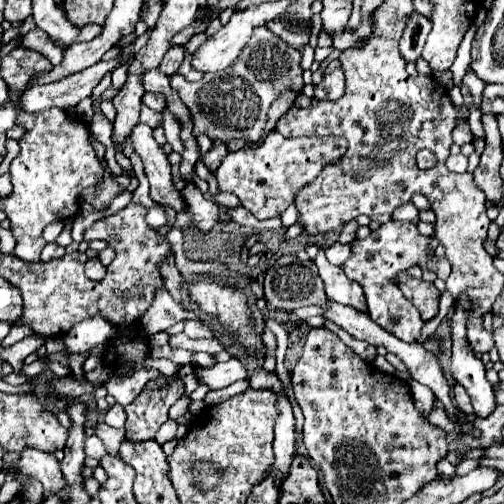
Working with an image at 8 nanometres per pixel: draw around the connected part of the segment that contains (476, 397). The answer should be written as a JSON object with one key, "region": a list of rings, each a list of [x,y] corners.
{"region":[[[467,299],[455,303],[455,315],[451,323],[451,337],[453,337],[453,363],[451,373],[455,381],[459,381],[469,397],[477,417],[489,417],[495,411],[495,395],[491,383],[485,379],[485,365],[477,355],[473,355],[471,347],[467,345],[465,323],[467,323]]]}

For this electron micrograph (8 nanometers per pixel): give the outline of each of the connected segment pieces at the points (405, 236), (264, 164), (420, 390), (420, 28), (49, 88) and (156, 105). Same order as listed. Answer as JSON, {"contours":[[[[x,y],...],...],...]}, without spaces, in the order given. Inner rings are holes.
{"contours":[[[[387,221],[377,231],[371,231],[369,237],[365,237],[361,241],[357,241],[357,239],[351,241],[351,257],[343,263],[345,275],[363,287],[371,319],[381,329],[389,331],[391,335],[395,335],[397,339],[407,341],[407,343],[413,343],[419,337],[421,327],[425,323],[417,315],[417,309],[411,307],[411,303],[407,303],[407,299],[403,297],[399,283],[397,283],[397,275],[401,271],[407,271],[409,267],[415,267],[415,265],[419,265],[421,269],[437,273],[437,277],[443,281],[451,273],[449,259],[437,257],[435,253],[429,253],[427,247],[429,247],[429,237],[423,237],[417,231],[415,223]],[[395,321],[399,321],[399,323],[395,323]]],[[[277,131],[267,135],[265,143],[257,149],[239,149],[229,153],[215,173],[217,189],[235,193],[249,213],[257,219],[271,219],[281,215],[293,201],[295,195],[311,183],[325,165],[335,165],[347,151],[343,137],[283,137]],[[253,197],[253,199],[247,199]]],[[[409,381],[409,389],[411,389],[411,395],[413,395],[413,401],[415,401],[415,407],[421,411],[423,417],[427,417],[431,413],[431,407],[433,407],[433,391],[429,391],[429,387],[417,383],[417,381]]],[[[413,11],[409,21],[407,21],[407,27],[403,31],[403,37],[401,37],[401,55],[405,61],[417,61],[421,57],[421,51],[423,51],[423,45],[425,45],[425,39],[431,31],[431,23],[425,15]]],[[[131,55],[115,57],[107,63],[101,61],[81,73],[69,75],[55,83],[35,85],[29,91],[25,91],[25,95],[21,95],[21,107],[25,107],[25,111],[45,111],[45,107],[61,107],[61,109],[75,107],[81,99],[91,95],[93,87],[107,73],[113,73],[119,65],[127,63],[129,59],[131,59]]],[[[145,93],[145,95],[143,95],[143,103],[145,103],[149,109],[159,111],[159,113],[165,109],[165,107],[163,107],[163,105],[165,105],[165,99],[161,99],[159,95],[153,95],[153,93]]]]}

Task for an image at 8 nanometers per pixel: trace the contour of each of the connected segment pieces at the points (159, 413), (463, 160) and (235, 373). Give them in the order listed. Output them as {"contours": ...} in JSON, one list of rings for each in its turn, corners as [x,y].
{"contours":[[[[173,383],[169,391],[143,391],[125,407],[125,437],[133,441],[155,439],[157,429],[167,421],[169,407],[185,393],[183,383]]],[[[463,153],[459,155],[449,155],[445,161],[445,167],[455,173],[465,173],[467,171],[467,157]]],[[[229,359],[227,363],[215,363],[211,367],[195,367],[193,375],[199,385],[207,385],[209,389],[223,389],[239,379],[247,379],[247,369],[241,361]]]]}

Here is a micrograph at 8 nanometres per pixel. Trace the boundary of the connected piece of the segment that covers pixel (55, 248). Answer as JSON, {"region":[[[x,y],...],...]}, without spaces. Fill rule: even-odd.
{"region":[[[49,243],[45,249],[43,249],[43,253],[41,253],[41,261],[49,261],[49,259],[57,259],[57,257],[63,257],[65,255],[65,249],[63,247],[59,247],[57,243]]]}

